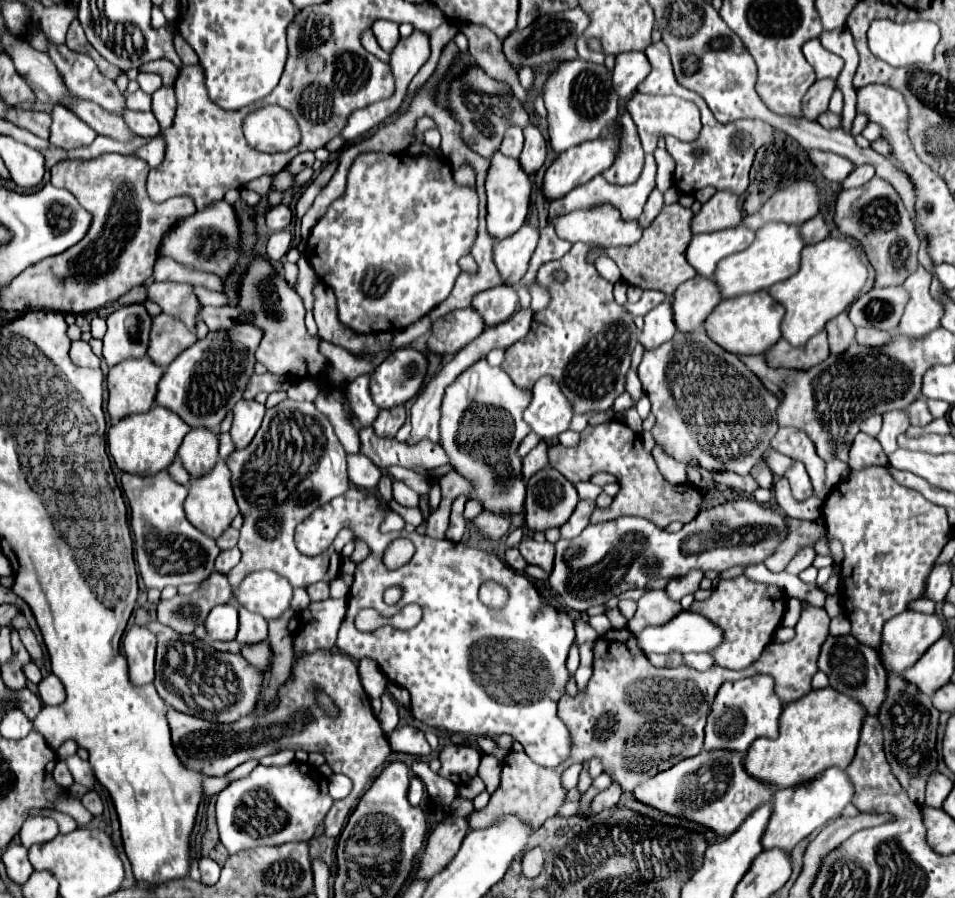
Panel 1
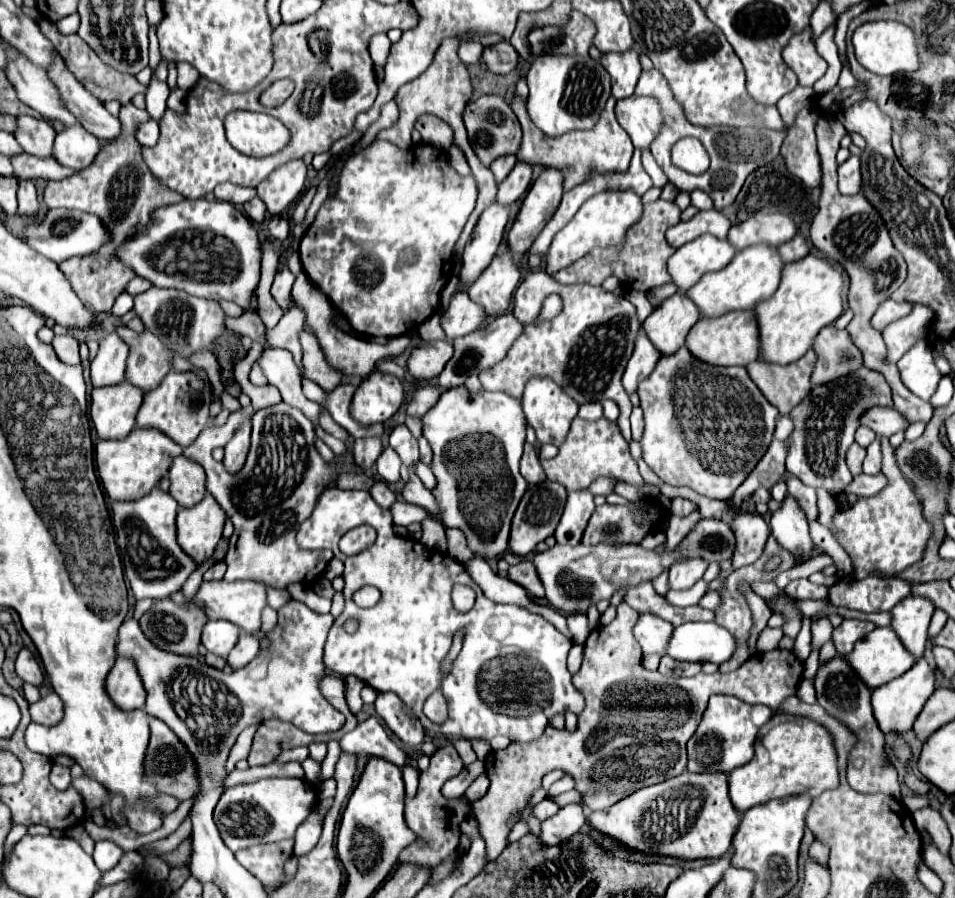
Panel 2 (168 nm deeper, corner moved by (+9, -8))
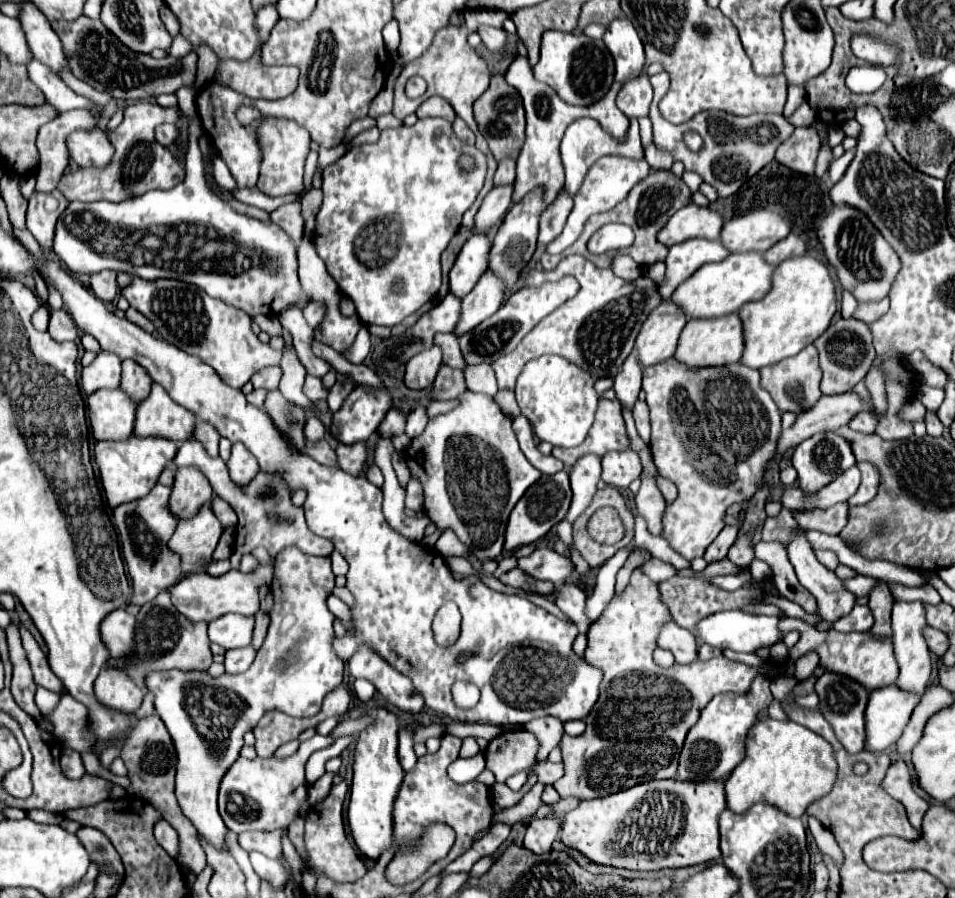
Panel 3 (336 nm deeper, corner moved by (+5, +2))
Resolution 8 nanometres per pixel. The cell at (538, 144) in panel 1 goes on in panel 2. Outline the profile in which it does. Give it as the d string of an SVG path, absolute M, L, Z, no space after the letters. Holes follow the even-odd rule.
M518 162L516 168L510 172L510 176L502 184L498 184L496 202L502 206L514 204L528 190L530 178L532 178L532 166Z

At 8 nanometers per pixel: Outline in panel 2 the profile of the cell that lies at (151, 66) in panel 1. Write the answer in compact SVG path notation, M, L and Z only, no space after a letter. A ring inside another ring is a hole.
M150 28L150 68L154 70L156 64L162 60L162 54L158 50L158 38L156 38L156 28Z

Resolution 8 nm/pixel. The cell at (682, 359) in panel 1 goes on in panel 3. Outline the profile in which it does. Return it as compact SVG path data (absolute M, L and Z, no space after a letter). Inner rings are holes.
M668 358L660 364L644 368L642 390L646 392L646 402L650 406L650 448L654 464L660 476L670 478L678 486L678 498L664 512L662 536L678 554L692 562L706 552L706 548L724 528L722 516L726 508L734 502L746 500L756 492L764 468L776 452L776 442L782 432L780 410L772 396L760 386L758 370L752 370L742 362L712 368L688 368L676 358Z

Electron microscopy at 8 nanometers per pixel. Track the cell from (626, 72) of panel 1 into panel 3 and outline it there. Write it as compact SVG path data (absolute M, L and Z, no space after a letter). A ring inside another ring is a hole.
M616 18L606 28L604 44L616 62L616 82L624 84L628 80L638 78L644 72L644 46L628 18Z

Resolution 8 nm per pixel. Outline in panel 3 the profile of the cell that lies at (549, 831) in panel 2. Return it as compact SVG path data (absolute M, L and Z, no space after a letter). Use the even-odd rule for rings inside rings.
M546 816L546 818L534 818L528 824L526 836L524 836L524 848L532 850L534 854L550 852L552 842L558 838L562 824L562 816Z

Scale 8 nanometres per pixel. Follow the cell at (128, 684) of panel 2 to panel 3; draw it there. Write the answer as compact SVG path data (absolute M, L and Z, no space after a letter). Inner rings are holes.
M106 666L94 682L94 692L102 704L120 712L136 712L144 698L144 690L128 678L124 666Z

